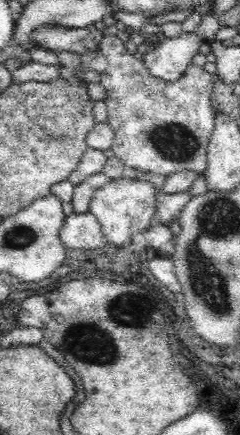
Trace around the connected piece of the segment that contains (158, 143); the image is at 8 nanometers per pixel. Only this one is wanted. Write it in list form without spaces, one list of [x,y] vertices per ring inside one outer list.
[[[103,33],[98,52],[106,58],[107,67],[101,72],[100,83],[106,90],[103,100],[107,107],[108,120],[106,124],[114,133],[111,150],[114,156],[124,163],[124,166],[135,168],[141,175],[162,174],[167,176],[178,170],[191,169],[201,174],[206,168],[207,148],[209,138],[213,134],[216,110],[212,106],[215,76],[206,72],[203,67],[196,67],[190,63],[186,70],[175,81],[165,81],[150,76],[143,61],[134,58],[126,51],[124,41],[117,34]]]

